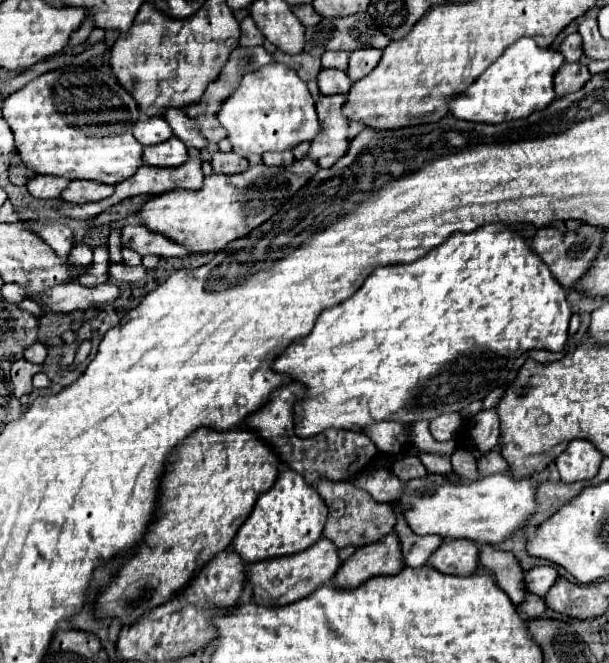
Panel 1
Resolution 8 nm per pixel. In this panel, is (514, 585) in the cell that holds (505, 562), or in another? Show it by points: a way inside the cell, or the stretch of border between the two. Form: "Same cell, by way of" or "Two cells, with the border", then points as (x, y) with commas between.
Same cell, by way of (502, 574)

